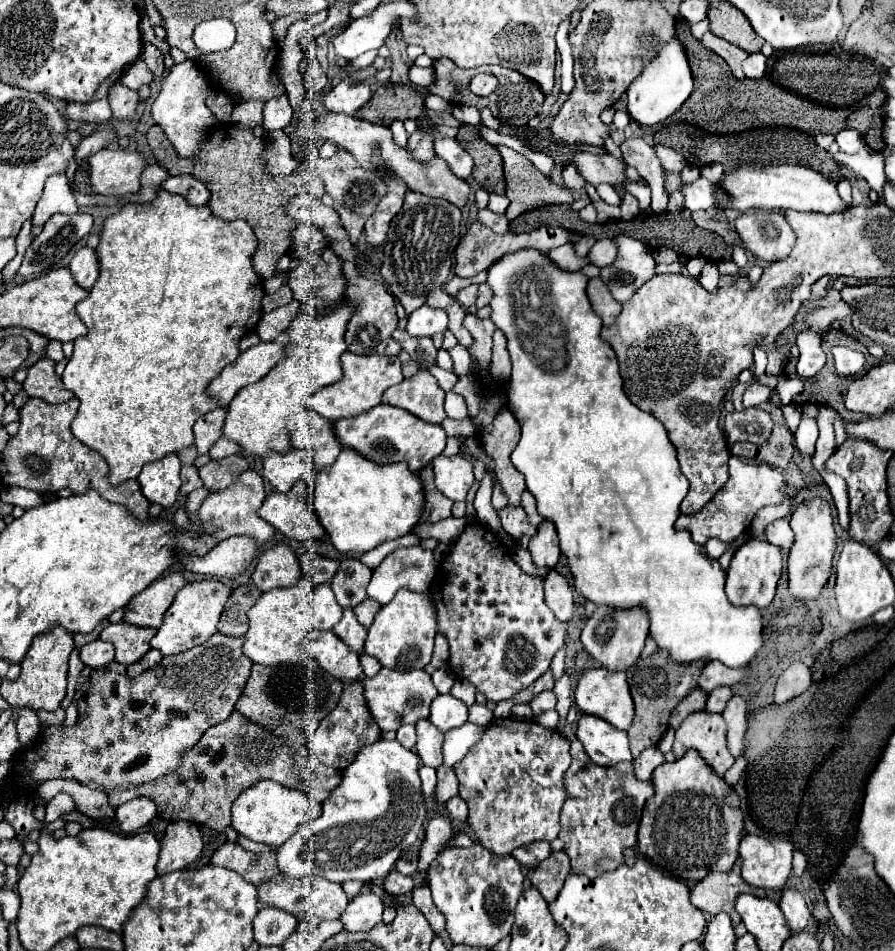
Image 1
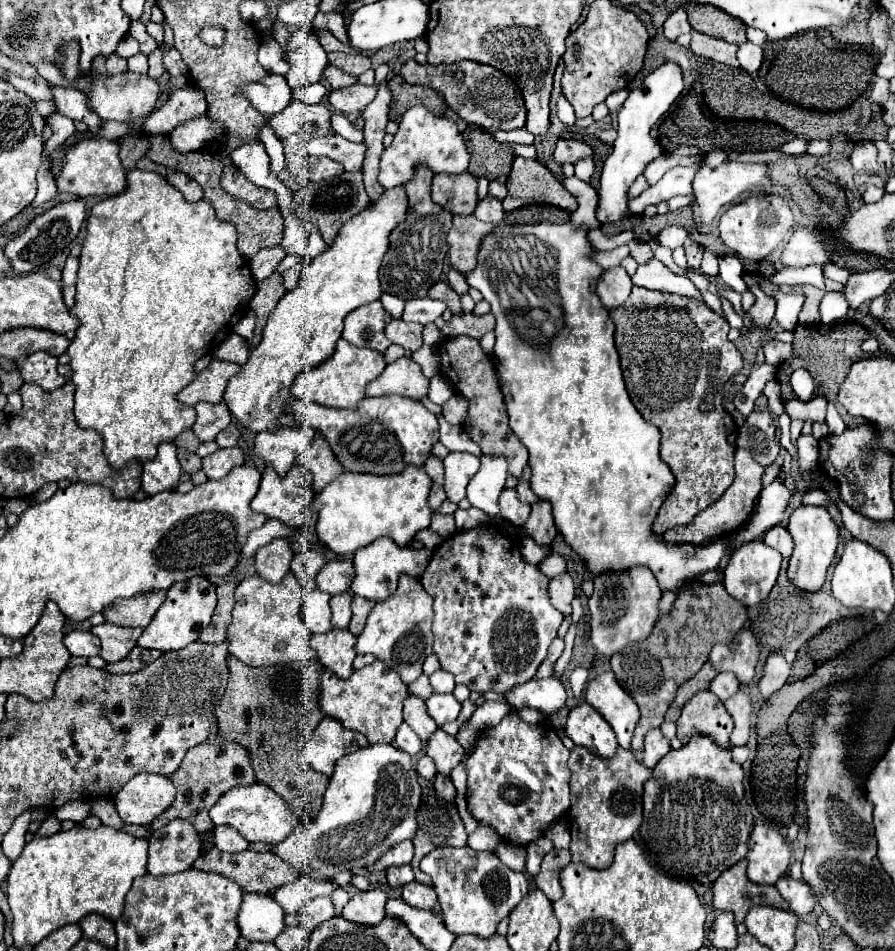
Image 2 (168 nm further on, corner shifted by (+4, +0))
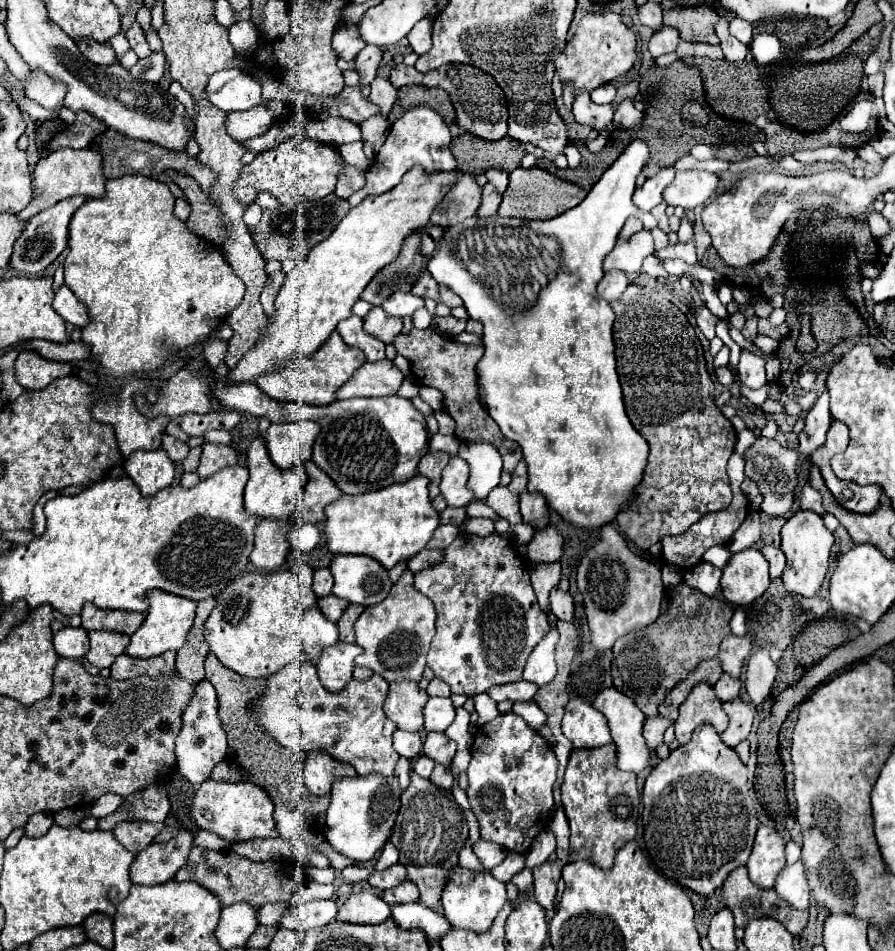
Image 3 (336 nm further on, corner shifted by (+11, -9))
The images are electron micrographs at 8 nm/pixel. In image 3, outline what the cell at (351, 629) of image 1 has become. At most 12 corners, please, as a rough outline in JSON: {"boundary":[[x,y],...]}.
{"boundary":[[336,595],[320,597],[320,609],[332,623],[342,617],[348,603]]}

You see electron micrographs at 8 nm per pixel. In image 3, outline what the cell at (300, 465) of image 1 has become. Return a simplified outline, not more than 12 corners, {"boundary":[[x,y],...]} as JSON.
{"boundary":[[316,421],[272,423],[262,435],[278,469],[312,457]]}

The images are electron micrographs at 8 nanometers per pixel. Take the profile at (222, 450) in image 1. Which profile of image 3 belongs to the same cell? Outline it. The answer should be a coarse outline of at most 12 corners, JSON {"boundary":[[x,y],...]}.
{"boundary":[[206,431],[206,441],[228,445],[230,443],[230,431]]}

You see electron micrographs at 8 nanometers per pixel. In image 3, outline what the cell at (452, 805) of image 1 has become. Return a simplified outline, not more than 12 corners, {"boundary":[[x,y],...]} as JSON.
{"boundary":[[436,765],[430,781],[436,787],[452,789],[454,777],[444,765]]}

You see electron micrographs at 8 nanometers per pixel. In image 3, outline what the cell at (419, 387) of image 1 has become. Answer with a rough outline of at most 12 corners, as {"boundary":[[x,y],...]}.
{"boundary":[[388,359],[366,363],[338,399],[396,395],[404,373]]}

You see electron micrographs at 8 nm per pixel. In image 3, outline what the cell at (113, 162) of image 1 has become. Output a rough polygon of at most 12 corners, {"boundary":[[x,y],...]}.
{"boundary":[[58,149],[34,169],[28,221],[66,197],[106,197],[100,153]]}

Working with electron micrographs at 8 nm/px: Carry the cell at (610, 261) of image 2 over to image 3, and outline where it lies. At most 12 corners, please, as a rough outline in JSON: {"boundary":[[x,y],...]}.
{"boundary":[[638,231],[616,241],[604,271],[636,275],[654,253],[652,235]]}

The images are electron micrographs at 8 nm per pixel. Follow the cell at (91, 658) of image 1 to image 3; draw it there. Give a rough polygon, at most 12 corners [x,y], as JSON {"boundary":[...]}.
{"boundary":[[64,627],[54,633],[56,653],[82,659],[90,649],[88,631]]}

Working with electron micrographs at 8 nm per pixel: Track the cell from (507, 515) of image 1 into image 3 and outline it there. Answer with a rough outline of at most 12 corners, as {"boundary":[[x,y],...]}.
{"boundary":[[496,487],[488,495],[502,519],[520,523],[518,497],[508,487]]}

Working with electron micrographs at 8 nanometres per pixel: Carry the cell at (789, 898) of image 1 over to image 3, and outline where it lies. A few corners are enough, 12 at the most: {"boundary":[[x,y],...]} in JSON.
{"boundary":[[784,867],[774,885],[794,909],[808,909],[810,889],[804,867]]}

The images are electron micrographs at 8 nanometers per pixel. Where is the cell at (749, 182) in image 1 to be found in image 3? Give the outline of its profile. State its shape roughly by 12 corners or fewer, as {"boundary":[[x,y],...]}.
{"boundary":[[680,171],[664,191],[674,207],[702,209],[720,189],[708,171]]}

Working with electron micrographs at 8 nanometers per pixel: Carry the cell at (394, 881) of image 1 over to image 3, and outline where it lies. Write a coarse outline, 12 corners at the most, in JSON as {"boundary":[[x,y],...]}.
{"boundary":[[400,863],[374,873],[368,879],[380,891],[406,881],[406,869]]}

